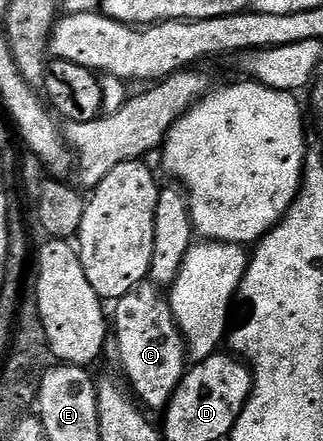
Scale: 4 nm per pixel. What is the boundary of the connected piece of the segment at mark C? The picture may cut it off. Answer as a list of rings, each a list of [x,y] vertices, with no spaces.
[[[147,281],[124,293],[113,307],[112,343],[118,346],[118,359],[126,370],[129,390],[142,398],[143,408],[161,412],[188,370],[186,341],[174,320],[170,300],[160,287]]]

